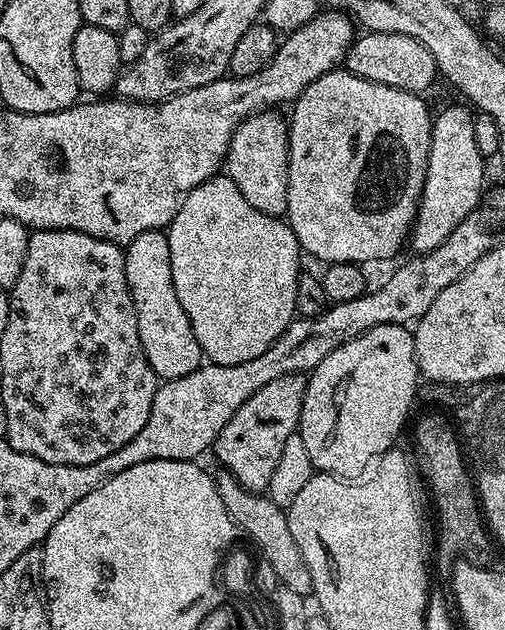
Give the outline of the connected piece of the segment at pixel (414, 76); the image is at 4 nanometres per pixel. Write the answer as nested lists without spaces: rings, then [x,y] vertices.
[[[363,31],[348,50],[344,68],[368,82],[376,82],[380,86],[396,86],[396,90],[419,94],[426,94],[433,86],[434,79],[437,81],[440,76],[436,62],[432,54],[428,54],[428,46],[424,46],[424,42],[416,42],[416,38],[408,34],[387,32]]]

